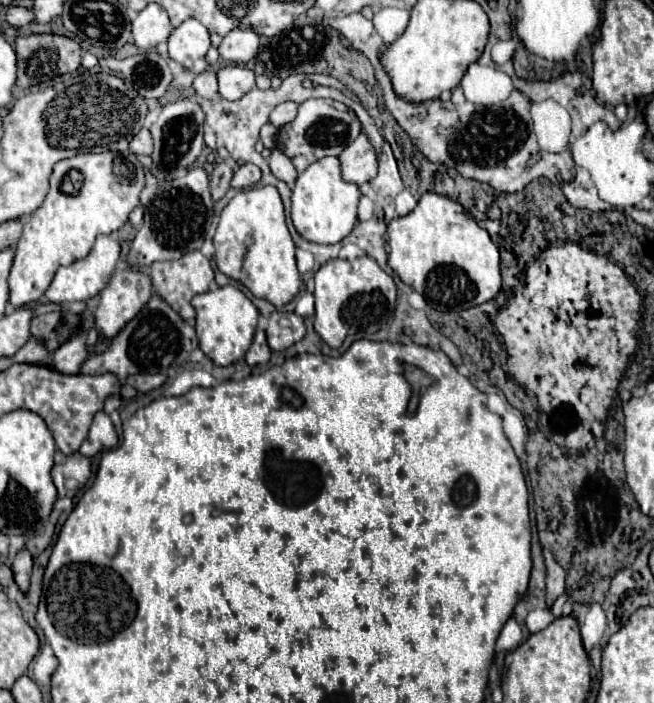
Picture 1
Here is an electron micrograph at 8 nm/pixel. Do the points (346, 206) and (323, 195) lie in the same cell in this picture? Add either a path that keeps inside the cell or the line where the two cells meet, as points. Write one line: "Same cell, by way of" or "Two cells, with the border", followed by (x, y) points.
Same cell, by way of (333, 209)

